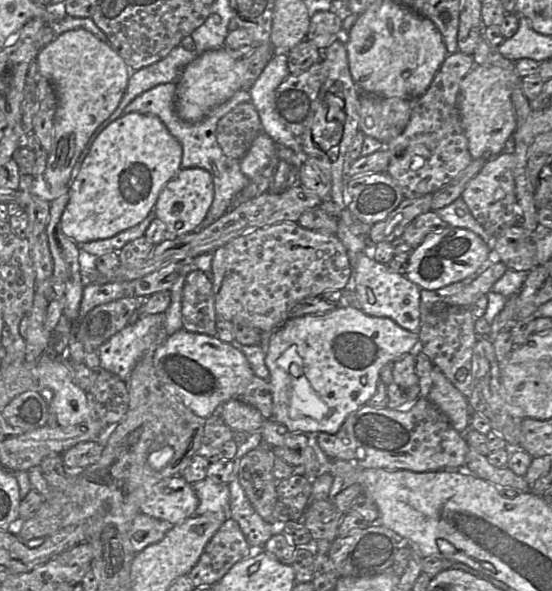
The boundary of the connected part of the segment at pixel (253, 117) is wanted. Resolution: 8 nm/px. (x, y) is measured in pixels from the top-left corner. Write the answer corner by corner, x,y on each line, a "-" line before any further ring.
250,101
237,105
219,120
216,137
226,156
241,160
261,132
264,132
263,126

